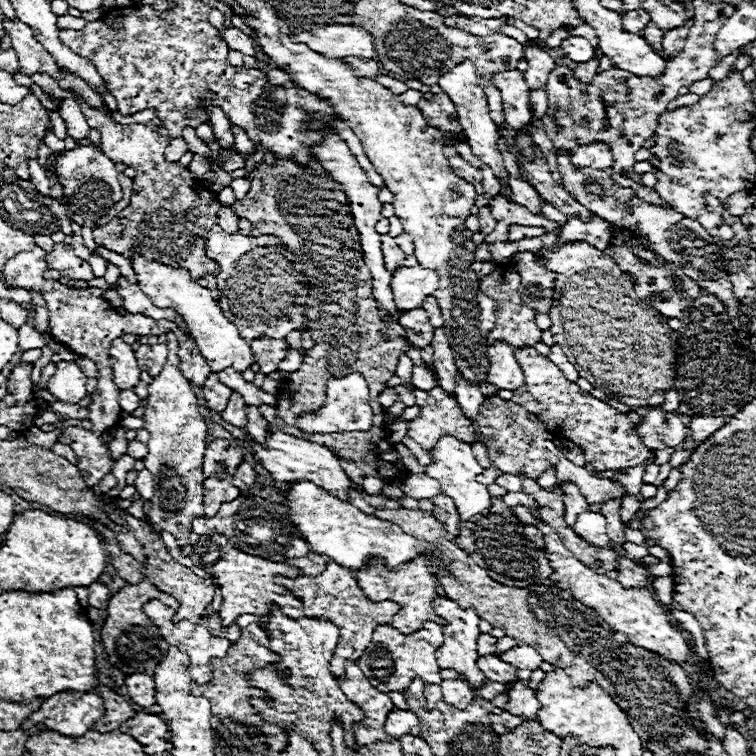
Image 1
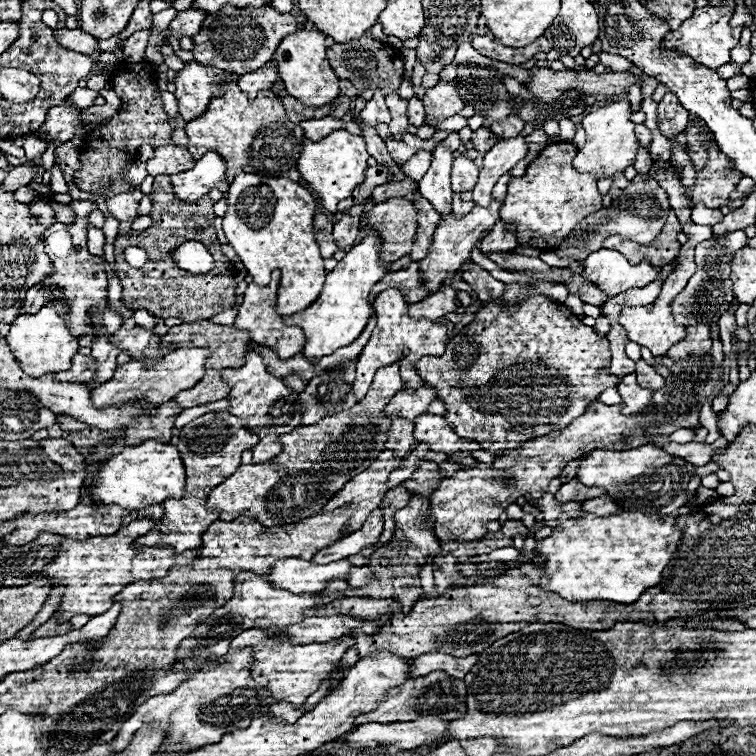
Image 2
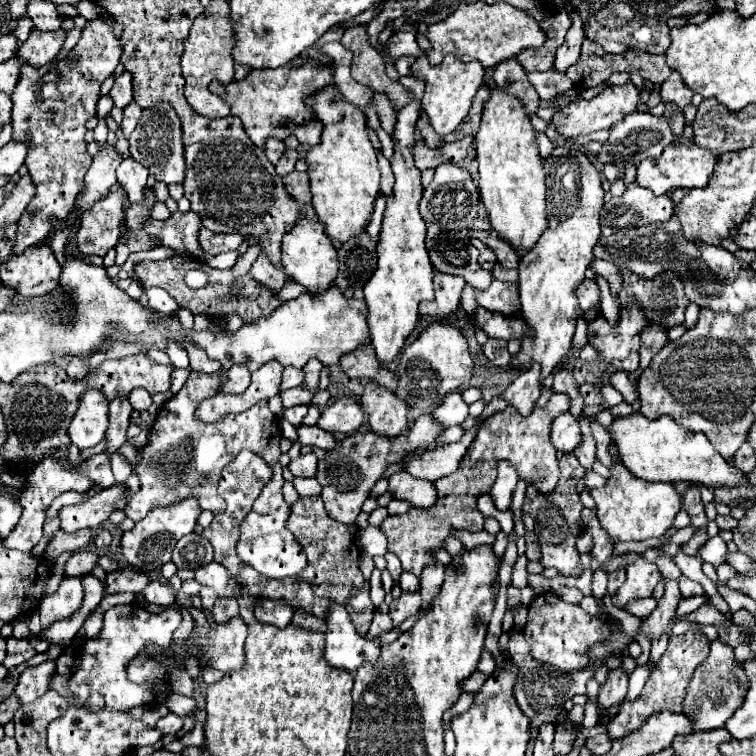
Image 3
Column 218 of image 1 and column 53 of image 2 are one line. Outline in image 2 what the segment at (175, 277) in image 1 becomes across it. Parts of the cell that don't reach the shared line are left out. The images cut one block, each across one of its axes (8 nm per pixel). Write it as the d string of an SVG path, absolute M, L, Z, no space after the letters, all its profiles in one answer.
M54 304L54 306L42 306L40 312L32 316L18 316L10 324L10 332L4 336L8 348L12 350L12 356L16 356L20 368L28 372L28 376L44 376L44 372L58 372L70 368L70 358L80 350L78 338L72 336L60 318L60 314L66 314L68 306Z

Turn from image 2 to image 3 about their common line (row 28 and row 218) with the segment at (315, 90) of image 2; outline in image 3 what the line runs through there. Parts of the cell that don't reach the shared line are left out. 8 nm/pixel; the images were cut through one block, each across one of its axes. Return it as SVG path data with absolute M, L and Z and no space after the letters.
M300 218L282 238L282 264L286 268L286 274L302 284L308 292L318 294L322 290L328 290L336 278L338 272L338 258L336 258L336 246L324 232L324 224L320 220Z

